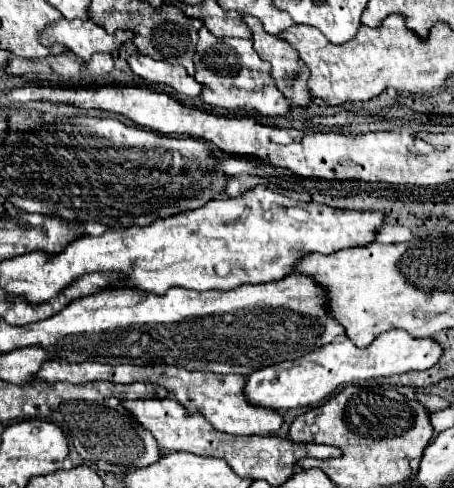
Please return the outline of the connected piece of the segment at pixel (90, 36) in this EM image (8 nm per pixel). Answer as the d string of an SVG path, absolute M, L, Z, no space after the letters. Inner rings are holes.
M63 19L57 23L51 23L43 35L43 45L65 45L71 49L79 59L89 61L95 53L113 53L127 41L131 41L135 33L131 31L117 31L109 35L103 27L95 25L93 21L79 21L79 19Z

